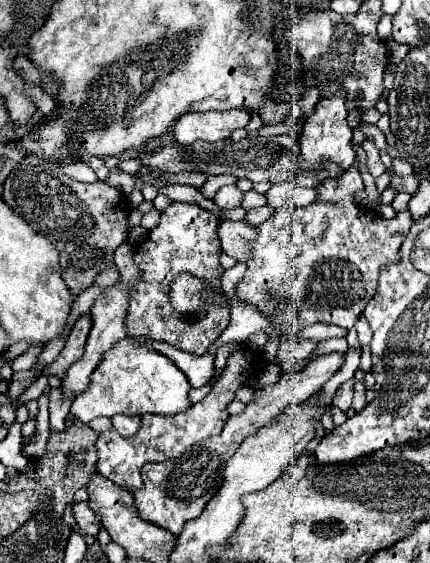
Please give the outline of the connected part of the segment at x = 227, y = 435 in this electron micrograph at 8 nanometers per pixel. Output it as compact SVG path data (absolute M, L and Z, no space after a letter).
M328 353L328 355L318 355L316 359L310 359L302 371L282 375L282 379L276 385L260 387L256 381L250 381L250 385L256 391L256 401L248 403L240 415L232 415L226 421L220 435L208 437L206 441L202 441L202 447L192 447L190 451L186 451L182 457L174 461L146 463L142 467L144 487L132 491L138 515L144 521L150 521L162 529L168 529L174 535L180 535L184 523L190 519L196 519L204 511L206 503L220 489L224 465L234 455L234 451L240 447L240 443L248 435L254 435L254 431L270 425L272 419L282 413L284 407L304 403L314 391L318 391L342 367L342 363L344 363L344 353Z

